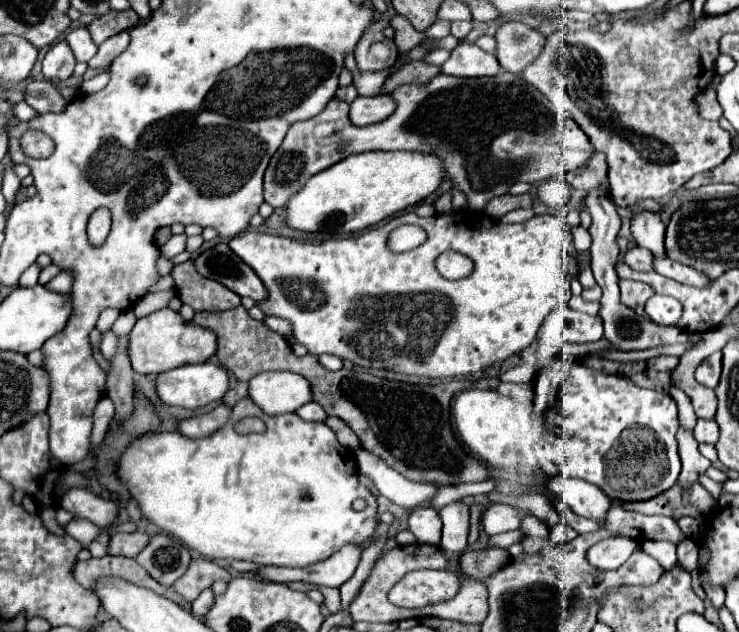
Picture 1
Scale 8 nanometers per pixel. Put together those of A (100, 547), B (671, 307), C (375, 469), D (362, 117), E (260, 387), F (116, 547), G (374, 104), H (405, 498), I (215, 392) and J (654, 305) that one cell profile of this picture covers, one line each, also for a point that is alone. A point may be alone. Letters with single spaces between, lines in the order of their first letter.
A
B J
C H
D G
E
F
I

